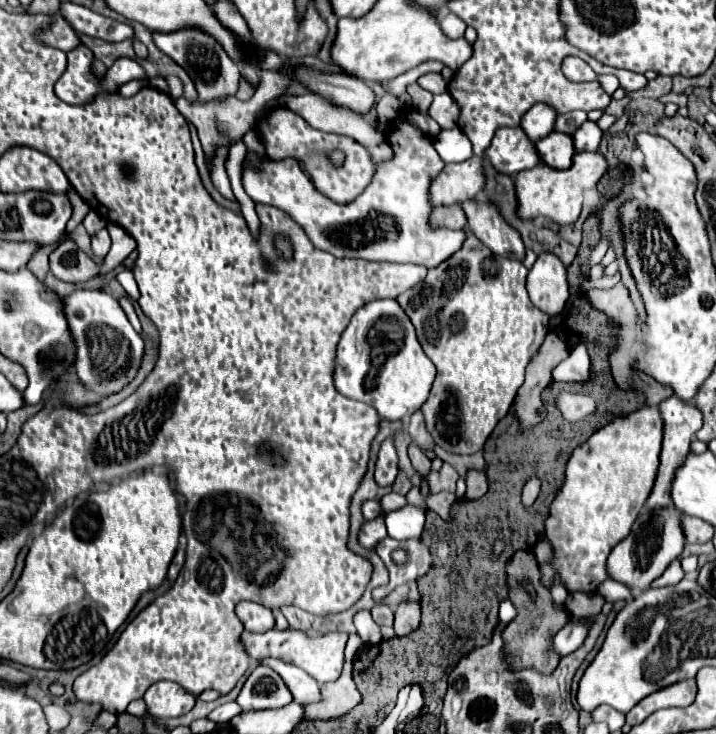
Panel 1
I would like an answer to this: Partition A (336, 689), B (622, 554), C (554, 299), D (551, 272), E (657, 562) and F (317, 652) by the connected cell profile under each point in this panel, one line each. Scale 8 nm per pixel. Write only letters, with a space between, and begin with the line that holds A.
A
B E
C D
F

